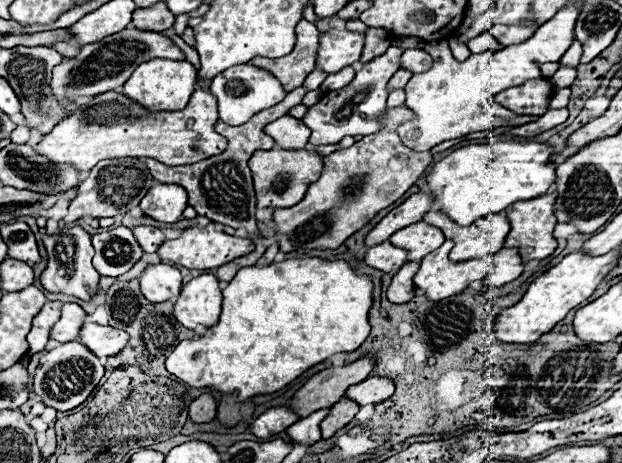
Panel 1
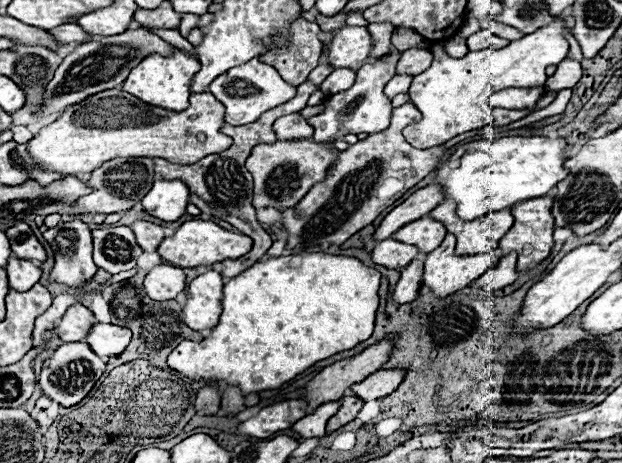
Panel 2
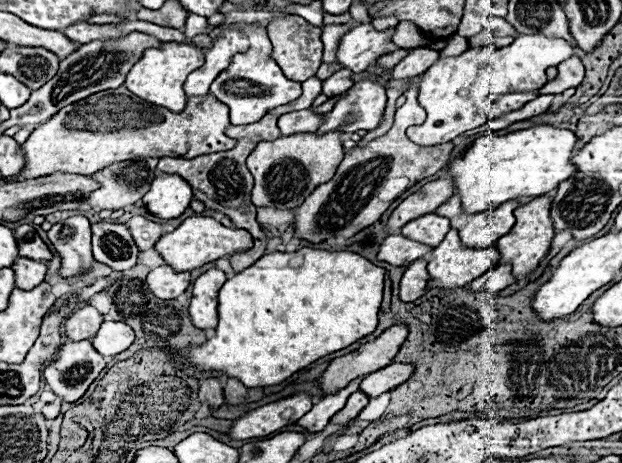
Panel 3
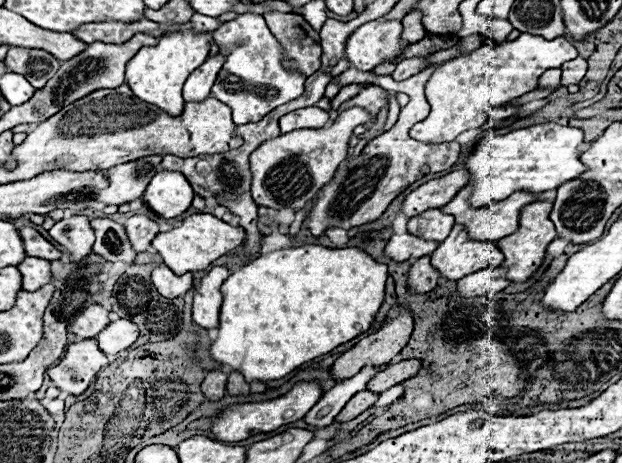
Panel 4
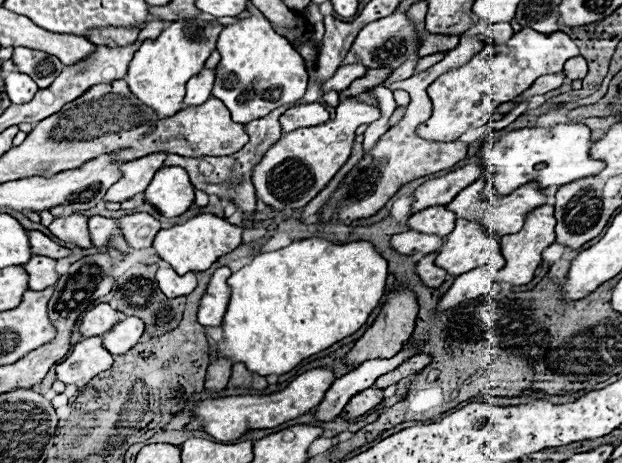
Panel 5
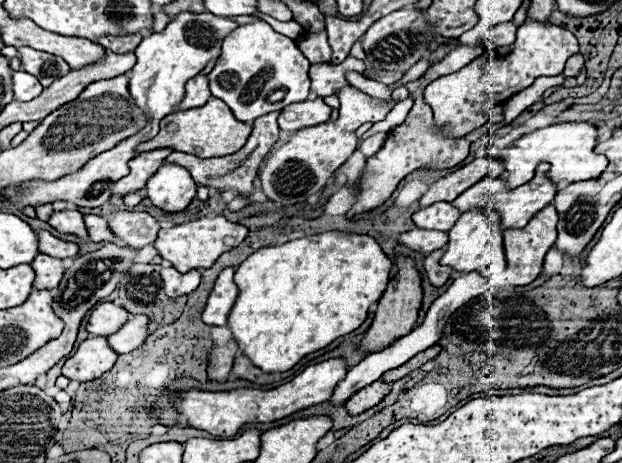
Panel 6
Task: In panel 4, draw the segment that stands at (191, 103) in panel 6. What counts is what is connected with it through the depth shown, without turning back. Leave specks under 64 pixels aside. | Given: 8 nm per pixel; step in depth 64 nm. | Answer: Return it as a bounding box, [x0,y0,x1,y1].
[184,48,226,102]

